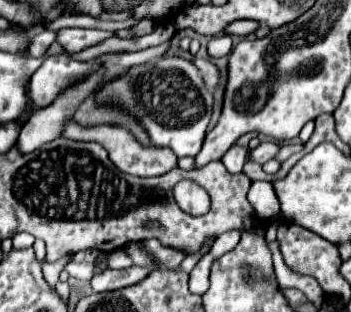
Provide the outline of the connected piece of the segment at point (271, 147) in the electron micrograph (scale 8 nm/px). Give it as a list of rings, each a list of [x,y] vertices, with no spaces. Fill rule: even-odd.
[[[265,141],[261,143],[257,149],[251,151],[251,159],[257,161],[259,165],[265,165],[269,159],[273,159],[275,155],[279,153],[279,145],[277,143],[271,143],[271,141]]]

